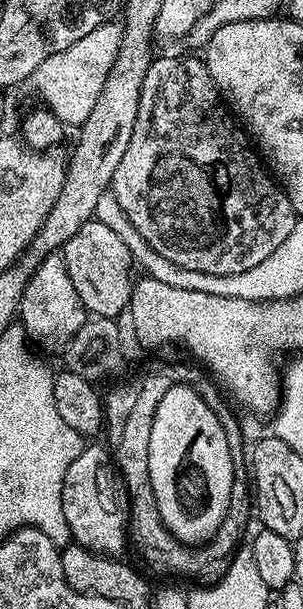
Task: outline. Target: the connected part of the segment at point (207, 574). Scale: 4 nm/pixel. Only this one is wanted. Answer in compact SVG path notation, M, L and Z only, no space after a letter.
M165 373L161 377L149 377L145 381L144 392L141 392L140 400L133 407L132 417L129 417L125 433L122 434L121 443L118 445L118 456L113 458L117 467L117 473L125 484L125 493L129 496L129 528L127 530L127 541L130 546L137 548L139 556L145 560L145 565L153 573L165 577L170 573L173 577L182 577L189 583L200 583L201 585L212 585L218 581L227 571L233 554L237 552L241 541L241 528L251 521L251 485L242 477L233 477L237 480L237 497L231 497L229 510L212 539L204 545L186 545L183 549L177 549L173 553L175 542L177 542L168 531L165 530L163 519L159 519L159 511L155 503L155 497L151 491L151 479L145 481L145 477L137 477L137 473L148 473L147 471L147 449L145 447L145 425L149 421L141 421L141 413L149 413L153 409L153 401L163 399L165 394Z

